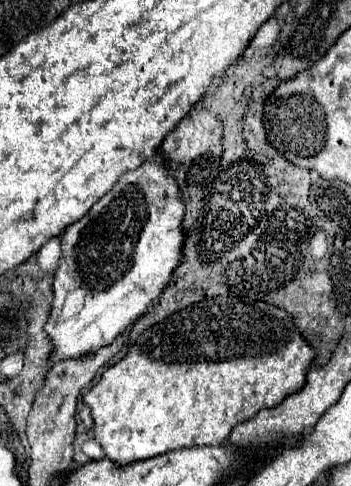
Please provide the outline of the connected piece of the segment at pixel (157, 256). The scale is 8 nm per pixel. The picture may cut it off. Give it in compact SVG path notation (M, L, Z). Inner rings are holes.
M154 154L140 168L126 172L86 216L64 230L62 256L54 276L54 304L46 324L46 334L54 344L50 366L66 358L96 352L98 348L110 344L124 328L132 326L142 314L154 308L164 286L170 282L172 272L182 260L182 216L184 200L178 184L166 172L166 162L160 154Z

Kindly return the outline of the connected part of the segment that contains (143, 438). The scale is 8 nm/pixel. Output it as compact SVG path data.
M214 296L210 300L202 300L198 304L192 304L192 306L184 308L182 312L168 316L164 322L154 324L148 330L144 330L140 334L140 338L134 342L134 346L128 350L128 354L120 362L110 366L102 374L100 382L94 388L90 388L84 394L82 400L92 410L94 440L100 442L108 460L112 460L118 466L126 466L126 464L132 464L132 462L138 462L138 460L148 460L148 458L166 454L170 450L180 450L180 448L190 448L190 446L224 444L230 436L230 430L236 424L254 418L258 414L258 410L262 410L262 408L278 406L288 394L298 392L302 388L304 380L306 380L306 370L308 370L310 362L314 360L314 356L316 356L316 352L312 350L312 346L308 346L302 340L300 332L292 324L292 316L286 314L284 310L280 310L272 304L266 304L266 302L248 302L248 300L242 300L242 298L236 298L236 296Z

